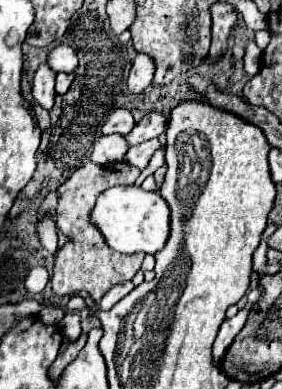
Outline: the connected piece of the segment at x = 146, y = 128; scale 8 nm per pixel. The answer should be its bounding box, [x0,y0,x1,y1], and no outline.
[124,111,168,147]

